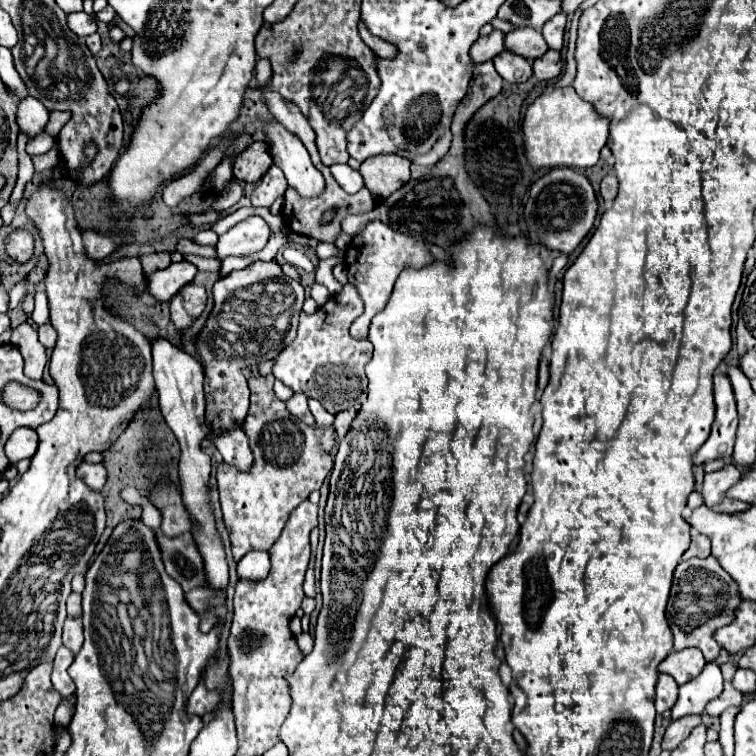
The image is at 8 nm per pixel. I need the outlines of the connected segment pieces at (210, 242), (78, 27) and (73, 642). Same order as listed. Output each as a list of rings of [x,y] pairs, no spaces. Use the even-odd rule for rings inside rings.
[[[201,230],[193,236],[193,242],[201,244],[201,246],[215,246],[217,244],[217,234],[213,230]]]
[[[73,12],[69,14],[69,28],[77,34],[77,36],[89,36],[97,30],[97,24],[93,20],[93,16],[85,14],[85,12]]]
[[[67,616],[65,626],[63,626],[63,644],[67,644],[71,648],[71,652],[79,652],[81,644],[83,644],[83,624],[81,624],[81,616]]]

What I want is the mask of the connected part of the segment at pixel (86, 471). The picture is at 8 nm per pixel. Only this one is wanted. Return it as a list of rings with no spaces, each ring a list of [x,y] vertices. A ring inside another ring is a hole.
[[[83,462],[79,466],[79,478],[83,478],[83,482],[91,488],[91,490],[101,490],[103,484],[107,482],[107,470],[103,464],[89,464]]]

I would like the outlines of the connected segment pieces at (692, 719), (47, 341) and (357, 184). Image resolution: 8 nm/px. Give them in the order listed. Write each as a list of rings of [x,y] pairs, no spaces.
[[[683,716],[679,720],[673,720],[665,732],[663,738],[663,750],[673,750],[677,744],[681,744],[695,726],[701,724],[701,716]]]
[[[49,322],[43,324],[43,326],[39,326],[37,332],[39,332],[39,342],[41,342],[45,348],[55,348],[57,332],[55,332],[55,328],[53,328]]]
[[[347,164],[331,166],[331,174],[339,182],[339,186],[348,194],[354,194],[364,186],[361,174],[357,170],[351,170]]]

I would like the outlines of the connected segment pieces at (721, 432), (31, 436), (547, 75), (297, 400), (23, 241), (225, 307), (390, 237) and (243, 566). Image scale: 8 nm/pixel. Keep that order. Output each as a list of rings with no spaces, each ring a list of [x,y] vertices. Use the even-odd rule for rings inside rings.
[[[715,374],[713,396],[715,396],[715,408],[717,408],[713,430],[707,442],[695,452],[693,466],[701,466],[717,458],[731,458],[733,454],[735,430],[737,430],[737,408],[735,408],[731,384],[725,374]]]
[[[17,428],[5,444],[5,454],[11,464],[17,464],[23,458],[31,458],[37,450],[37,432],[31,428]]]
[[[549,50],[539,60],[533,60],[533,72],[535,72],[537,80],[543,80],[543,82],[557,80],[559,74],[563,72],[563,58],[561,58],[561,54],[555,52],[555,50]]]
[[[295,392],[287,402],[287,410],[297,416],[299,420],[303,420],[305,424],[315,424],[315,418],[313,414],[309,412],[309,406],[307,406],[307,396],[303,392]]]
[[[13,232],[7,242],[5,242],[5,248],[9,252],[9,256],[15,260],[15,262],[27,262],[31,256],[33,256],[33,238],[31,234],[27,232]]]
[[[277,260],[271,262],[255,262],[249,268],[235,272],[231,276],[221,278],[213,286],[213,298],[215,298],[215,308],[197,338],[197,352],[203,360],[205,368],[205,422],[211,430],[209,436],[221,432],[221,430],[231,430],[231,428],[241,428],[243,416],[247,414],[249,408],[249,390],[247,390],[247,380],[241,374],[241,368],[245,366],[257,366],[259,362],[273,360],[279,350],[283,350],[291,340],[295,340],[295,324],[301,314],[301,306],[305,300],[305,290],[299,282],[293,282],[291,286],[281,282],[281,266]]]
[[[373,220],[369,224],[365,224],[365,228],[353,238],[349,250],[345,252],[345,268],[347,268],[347,276],[349,276],[349,284],[353,284],[363,300],[363,314],[359,318],[355,318],[355,322],[351,324],[351,336],[353,338],[367,338],[367,328],[369,328],[369,322],[375,314],[379,314],[379,310],[385,308],[389,296],[391,296],[391,290],[393,290],[393,284],[399,276],[399,272],[405,268],[405,266],[411,266],[411,268],[423,268],[427,264],[433,262],[433,256],[429,254],[427,246],[411,236],[405,236],[401,232],[395,232],[393,228],[389,228],[387,224],[379,222],[379,220]]]
[[[249,552],[239,560],[237,564],[237,574],[239,578],[249,578],[249,580],[263,580],[269,574],[269,554],[267,552]]]

